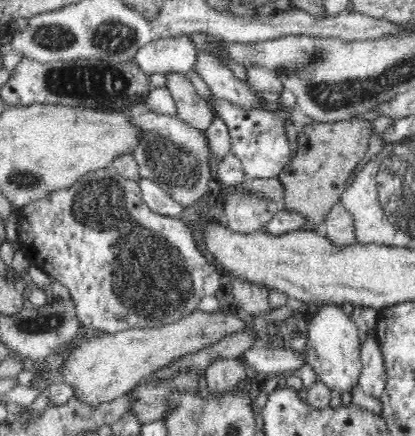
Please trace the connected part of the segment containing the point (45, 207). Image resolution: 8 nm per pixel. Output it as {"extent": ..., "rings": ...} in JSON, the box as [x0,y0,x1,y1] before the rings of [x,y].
{"extent":[18,166,222,335],"rings":[[[109,166],[100,171],[89,172],[83,175],[75,184],[66,189],[59,189],[41,197],[37,202],[25,205],[18,210],[18,239],[21,250],[29,261],[44,270],[52,280],[57,280],[69,289],[70,296],[76,301],[77,318],[84,328],[90,333],[103,333],[107,335],[115,332],[127,331],[135,327],[151,328],[165,326],[166,324],[181,320],[183,315],[189,314],[197,309],[197,305],[204,296],[222,294],[221,280],[219,280],[218,270],[205,258],[205,254],[199,250],[197,240],[193,238],[195,231],[187,227],[180,219],[175,219],[166,215],[153,213],[143,202],[142,192],[139,183],[129,180],[117,173]]]}

